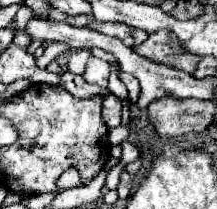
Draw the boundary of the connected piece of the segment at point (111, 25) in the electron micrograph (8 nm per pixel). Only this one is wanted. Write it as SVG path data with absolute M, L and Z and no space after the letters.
M99 22L87 26L89 30L95 30L107 36L120 38L126 46L132 46L134 39L131 33L131 27L121 22Z

